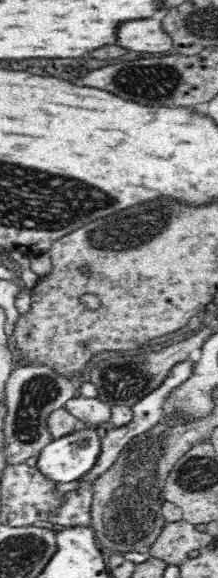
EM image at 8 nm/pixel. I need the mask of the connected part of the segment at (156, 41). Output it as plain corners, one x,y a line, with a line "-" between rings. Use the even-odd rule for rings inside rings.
159,19
124,21
116,33
118,45
136,53
154,53
172,49
172,40
161,28

